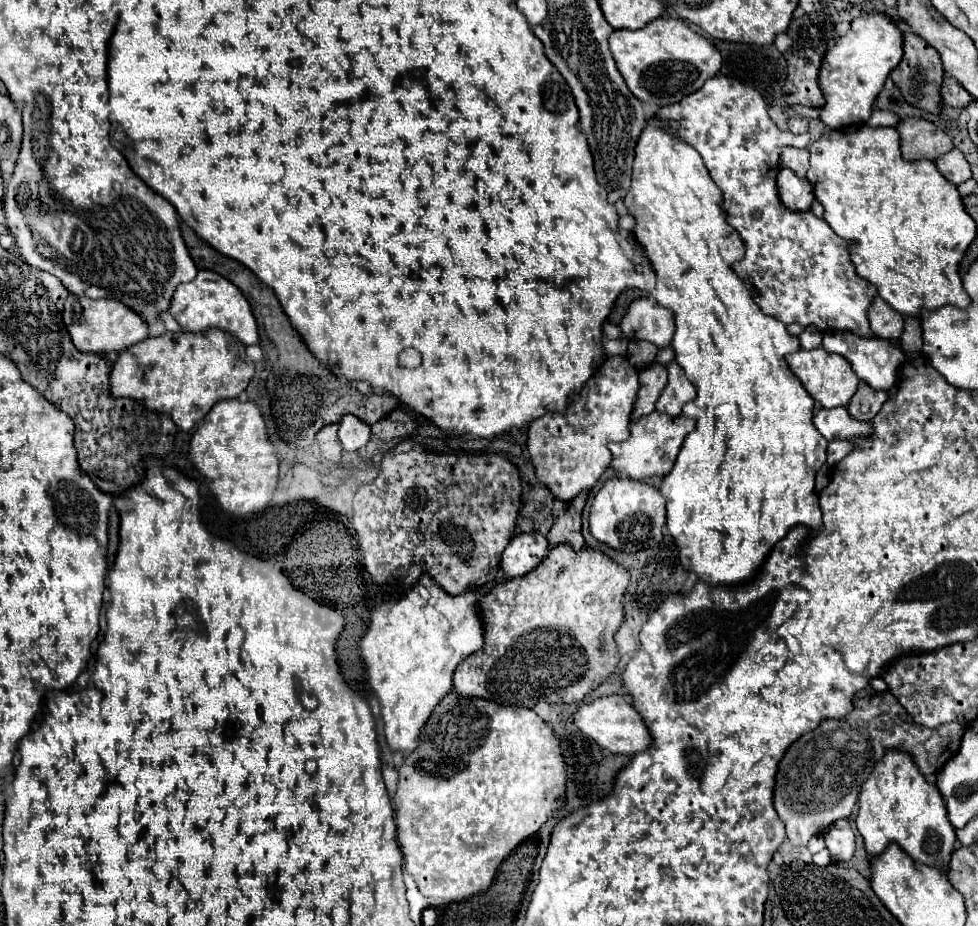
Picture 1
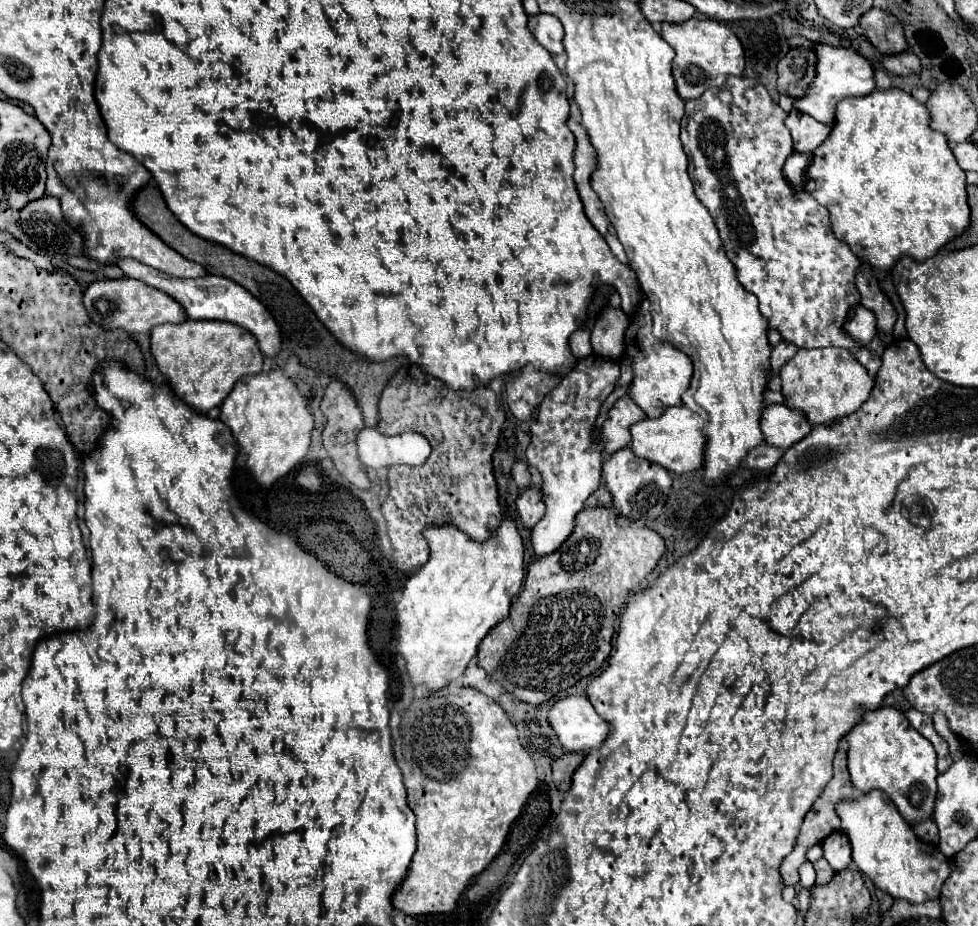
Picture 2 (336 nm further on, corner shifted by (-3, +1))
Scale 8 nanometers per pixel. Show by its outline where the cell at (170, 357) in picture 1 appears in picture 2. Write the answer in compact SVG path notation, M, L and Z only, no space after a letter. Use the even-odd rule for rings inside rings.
M183 321L179 325L159 325L151 331L151 353L157 361L159 371L165 375L171 391L199 413L207 413L209 409L219 407L239 377L261 373L263 367L263 355L257 347L255 337L243 327L223 321Z

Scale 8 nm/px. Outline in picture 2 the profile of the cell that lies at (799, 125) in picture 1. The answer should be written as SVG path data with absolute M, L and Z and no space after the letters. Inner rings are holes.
M795 107L789 111L789 115L785 119L785 127L789 129L789 133L793 137L795 151L801 151L801 153L815 151L831 133L831 129L827 125L815 121L813 117L801 113Z

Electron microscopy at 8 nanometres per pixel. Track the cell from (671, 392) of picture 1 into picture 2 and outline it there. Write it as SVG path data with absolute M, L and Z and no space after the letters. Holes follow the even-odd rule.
M647 299L641 301L639 311L631 317L631 325L625 333L625 345L627 345L625 353L633 357L633 373L635 373L629 397L645 411L645 415L653 419L659 417L667 407L681 405L681 395L685 393L689 381L693 379L693 363L689 355L679 351L671 343L663 343L653 337Z

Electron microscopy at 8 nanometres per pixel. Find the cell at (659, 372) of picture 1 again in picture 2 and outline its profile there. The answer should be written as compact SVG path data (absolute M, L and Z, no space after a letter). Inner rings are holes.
M621 397L607 413L607 419L601 427L601 433L605 437L605 453L611 455L623 447L629 445L631 435L629 427L633 423L639 423L645 419L645 413L641 413L641 407L631 397Z

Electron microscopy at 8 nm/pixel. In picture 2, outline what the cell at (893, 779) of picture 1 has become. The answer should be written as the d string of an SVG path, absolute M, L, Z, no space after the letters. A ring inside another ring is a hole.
M883 707L865 713L863 721L847 733L847 741L851 783L859 793L865 795L875 789L885 791L909 825L933 817L937 777L935 749L909 725L901 711Z

